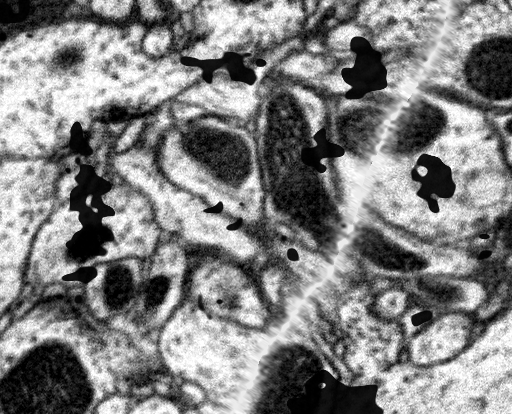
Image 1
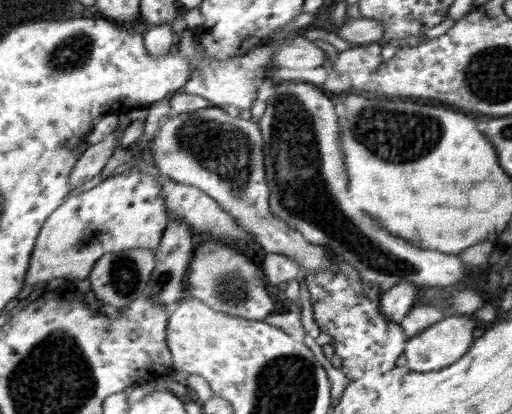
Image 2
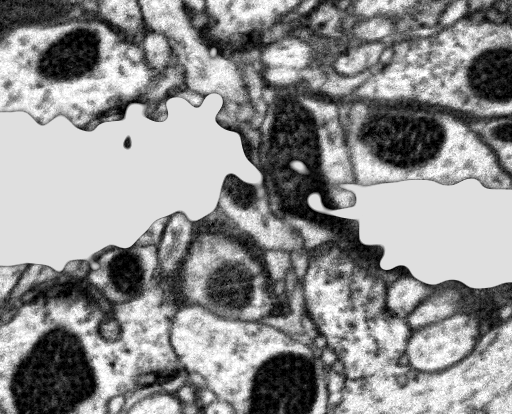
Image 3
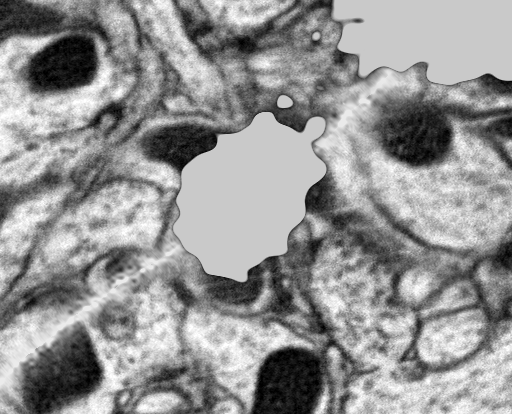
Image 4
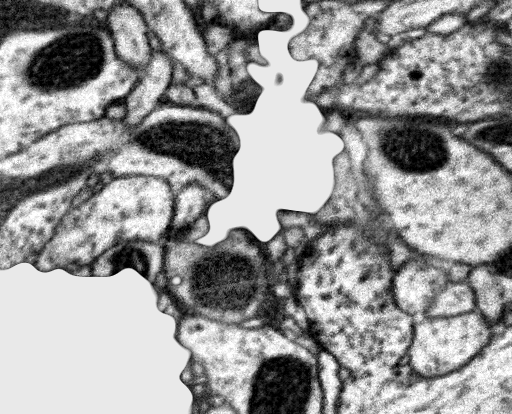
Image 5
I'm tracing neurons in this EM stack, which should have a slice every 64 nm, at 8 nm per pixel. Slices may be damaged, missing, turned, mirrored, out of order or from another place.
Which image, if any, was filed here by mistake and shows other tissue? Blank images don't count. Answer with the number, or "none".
none

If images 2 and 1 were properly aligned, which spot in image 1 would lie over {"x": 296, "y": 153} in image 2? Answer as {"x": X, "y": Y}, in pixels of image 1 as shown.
{"x": 292, "y": 160}

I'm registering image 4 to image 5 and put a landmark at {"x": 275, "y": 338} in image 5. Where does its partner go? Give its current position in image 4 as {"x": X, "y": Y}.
{"x": 282, "y": 332}

